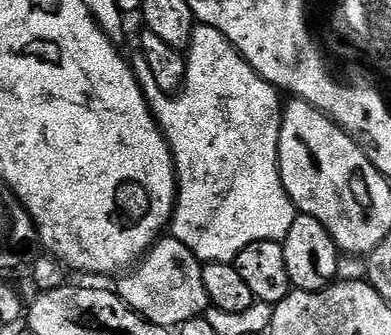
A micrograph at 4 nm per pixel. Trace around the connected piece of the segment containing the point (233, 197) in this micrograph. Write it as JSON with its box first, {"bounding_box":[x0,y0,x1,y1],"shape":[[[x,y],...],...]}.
{"bounding_box":[130,25,297,264],"shape":[[[197,25],[192,34],[192,40],[186,52],[188,68],[184,78],[184,86],[175,93],[163,91],[154,81],[154,73],[150,73],[150,65],[146,65],[146,57],[142,54],[133,54],[130,59],[130,66],[136,80],[140,83],[140,88],[144,90],[144,99],[148,102],[148,107],[152,110],[152,115],[156,119],[156,124],[160,127],[160,132],[164,134],[164,139],[172,151],[172,166],[176,169],[176,208],[172,211],[172,222],[170,224],[171,238],[182,241],[190,253],[194,253],[203,264],[206,263],[230,263],[235,264],[238,253],[246,249],[246,245],[254,245],[254,241],[283,241],[290,233],[290,225],[294,225],[297,217],[297,209],[292,204],[292,199],[286,193],[282,185],[280,176],[280,121],[282,118],[281,92],[271,87],[265,79],[254,70],[251,65],[234,49],[232,42],[218,29]]]}

